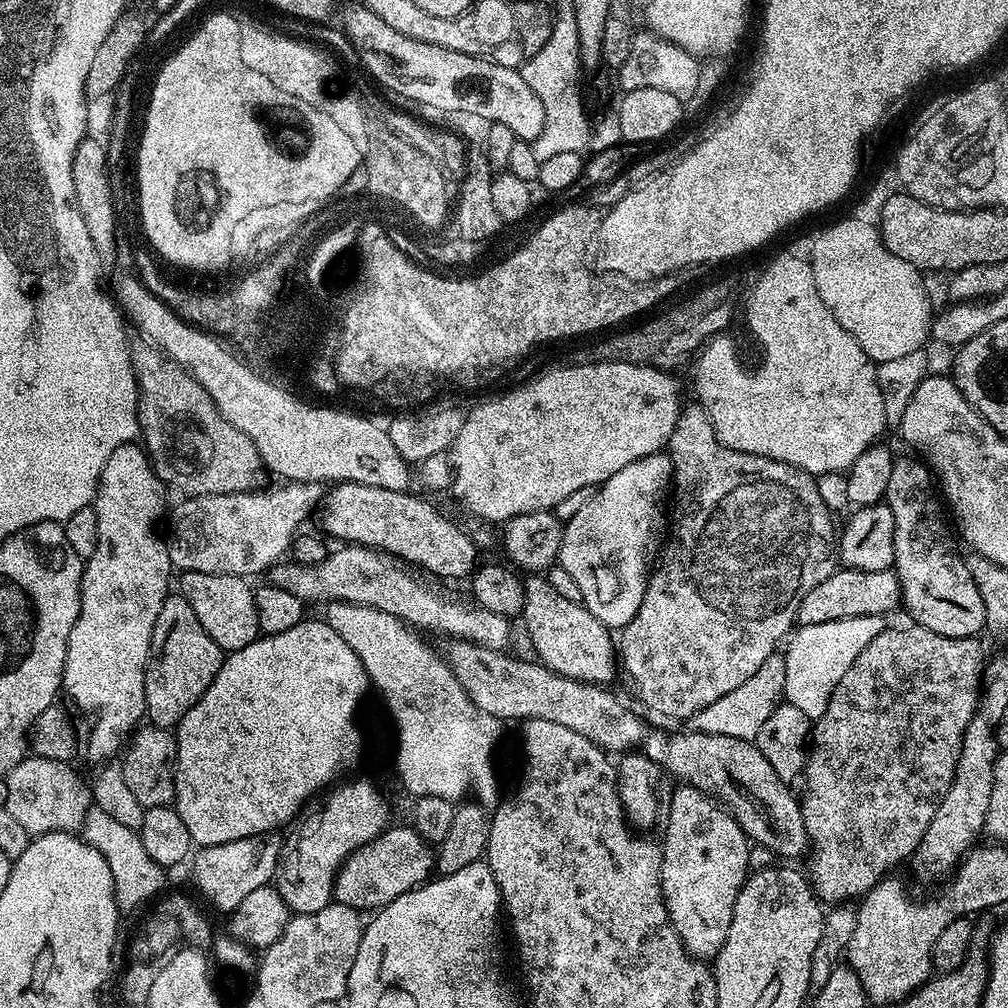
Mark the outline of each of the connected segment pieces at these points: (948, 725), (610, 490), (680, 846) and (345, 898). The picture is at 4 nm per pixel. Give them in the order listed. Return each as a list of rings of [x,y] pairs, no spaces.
[[[919,626],[907,627],[885,627],[884,632],[878,634],[878,638],[874,638],[874,642],[870,642],[870,646],[866,646],[866,650],[862,650],[862,654],[858,654],[858,658],[854,658],[854,666],[850,666],[850,670],[846,670],[846,674],[842,674],[842,682],[838,682],[838,686],[834,686],[834,694],[830,694],[826,714],[822,714],[822,718],[815,721],[810,732],[808,758],[804,762],[802,773],[804,796],[802,792],[799,797],[802,818],[811,848],[810,857],[812,856],[806,872],[810,877],[813,892],[828,906],[852,902],[857,898],[864,897],[877,882],[896,870],[896,867],[907,856],[908,859],[915,857],[916,848],[922,842],[922,834],[926,834],[946,790],[950,790],[950,782],[956,773],[966,726],[970,726],[970,718],[974,718],[986,663],[984,648],[979,644],[981,641],[974,636],[946,638],[942,634],[934,634],[934,630],[926,630]]]
[[[667,451],[638,458],[638,462],[622,466],[618,474],[614,474],[599,485],[593,491],[590,502],[586,502],[586,506],[582,506],[582,510],[578,510],[578,514],[574,514],[574,518],[565,523],[559,567],[565,568],[573,576],[578,590],[582,590],[584,607],[610,630],[622,630],[631,622],[634,614],[638,614],[638,606],[642,606],[649,575],[657,563],[658,553],[661,551],[662,541],[670,524],[666,508],[664,512],[664,499],[667,496],[669,499],[673,484],[672,459]]]
[[[681,783],[680,788],[676,788],[672,792],[672,797],[666,800],[666,820],[668,816],[668,825],[664,828],[664,840],[662,839],[662,866],[660,867],[660,885],[662,886],[662,894],[664,895],[664,904],[668,908],[668,917],[674,926],[674,930],[680,935],[680,940],[684,944],[684,949],[690,955],[697,958],[715,958],[720,952],[720,948],[726,942],[726,934],[730,934],[730,922],[734,918],[734,902],[738,898],[738,894],[742,890],[744,881],[750,875],[748,866],[748,854],[750,851],[750,841],[746,833],[742,830],[742,826],[735,818],[729,814],[727,808],[716,803],[712,797],[707,796],[704,792],[693,788],[691,784]]]
[[[390,826],[370,843],[352,852],[344,861],[333,888],[335,903],[357,910],[382,909],[394,902],[394,898],[425,883],[431,877],[434,867],[435,853],[431,845],[418,835],[415,827]]]

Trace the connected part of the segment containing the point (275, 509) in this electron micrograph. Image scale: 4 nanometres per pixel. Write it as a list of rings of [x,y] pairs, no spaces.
[[[293,480],[281,485],[277,492],[249,490],[181,499],[173,512],[171,509],[172,533],[166,536],[173,569],[180,574],[197,572],[253,578],[281,563],[284,551],[287,553],[293,547],[299,524],[321,507],[326,495],[321,482]]]

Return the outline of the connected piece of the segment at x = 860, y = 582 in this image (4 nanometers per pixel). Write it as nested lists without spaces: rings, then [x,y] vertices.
[[[841,567],[826,578],[810,594],[806,594],[800,600],[796,624],[813,628],[815,624],[822,622],[834,622],[842,618],[854,618],[855,616],[883,616],[887,617],[888,612],[901,607],[900,583],[895,571],[889,570],[858,570],[857,568]]]

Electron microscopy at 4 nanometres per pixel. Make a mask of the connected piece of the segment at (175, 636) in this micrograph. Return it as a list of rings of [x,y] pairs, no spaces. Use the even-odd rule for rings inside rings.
[[[170,594],[158,610],[150,654],[144,675],[144,710],[147,719],[159,728],[175,729],[181,718],[206,694],[210,682],[224,665],[225,651],[202,630],[190,602],[179,594]]]

